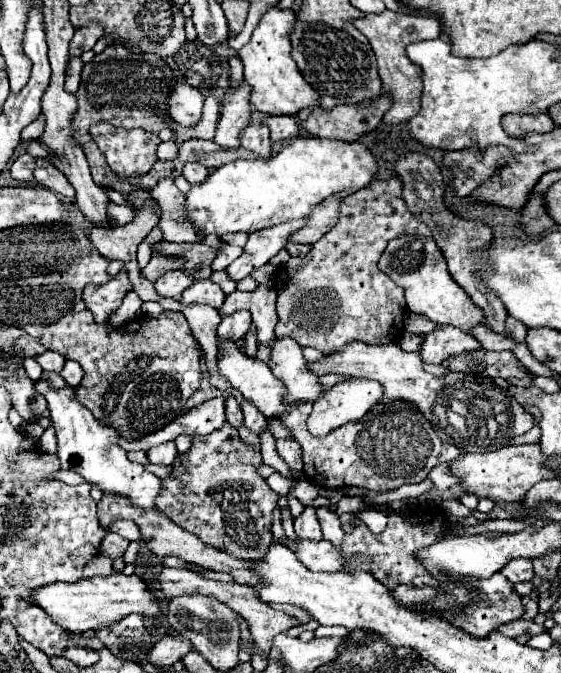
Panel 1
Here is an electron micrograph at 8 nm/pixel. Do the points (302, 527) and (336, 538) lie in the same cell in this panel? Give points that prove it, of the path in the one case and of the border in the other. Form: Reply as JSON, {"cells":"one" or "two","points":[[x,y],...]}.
{"cells":"two","points":[[315,508],[315,514],[317,515],[317,520],[319,521],[324,539]]}

